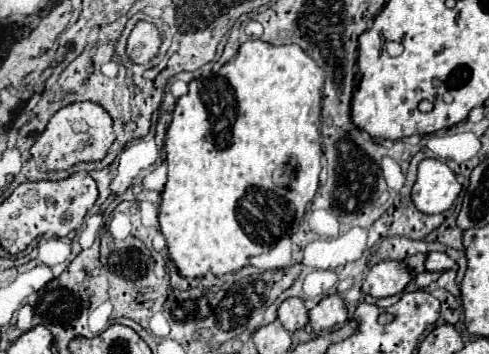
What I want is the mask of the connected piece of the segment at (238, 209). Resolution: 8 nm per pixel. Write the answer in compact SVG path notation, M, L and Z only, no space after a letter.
M248 40L240 46L236 60L224 64L218 74L208 78L196 78L190 82L190 90L186 96L178 98L170 128L166 132L166 164L168 164L168 182L162 192L160 206L160 232L168 242L168 254L176 264L178 272L186 278L202 278L208 272L214 276L224 276L228 272L240 270L248 266L248 260L256 254L264 254L276 244L280 238L290 236L304 218L306 204L314 198L318 190L318 174L322 170L322 136L320 136L320 110L322 110L322 86L324 86L324 70L296 44L290 46L274 46L264 40Z

